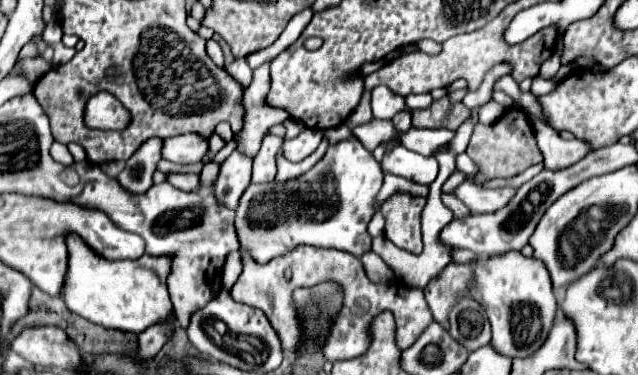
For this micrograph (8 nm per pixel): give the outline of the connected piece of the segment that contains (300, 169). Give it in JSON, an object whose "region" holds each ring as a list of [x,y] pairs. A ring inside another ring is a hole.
{"region":[[[319,146],[311,156],[307,156],[303,162],[299,162],[299,164],[289,164],[289,162],[285,162],[285,158],[281,156],[281,152],[279,152],[279,156],[277,156],[277,182],[281,184],[281,182],[289,182],[289,180],[295,180],[295,178],[299,178],[301,174],[305,174],[305,172],[309,172],[309,168],[313,168],[317,162],[319,162],[319,158],[325,154],[325,150],[327,148],[323,148],[323,146]]]}

